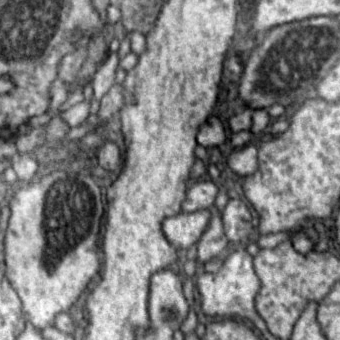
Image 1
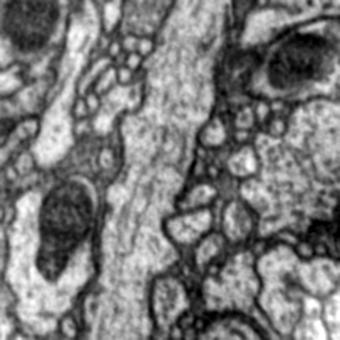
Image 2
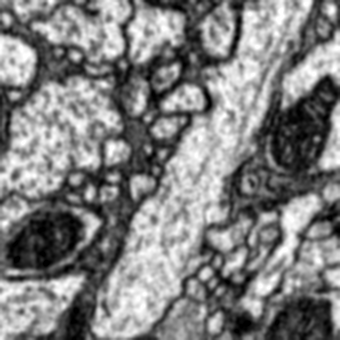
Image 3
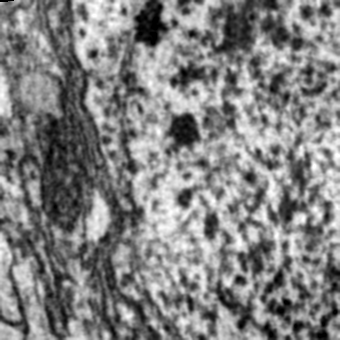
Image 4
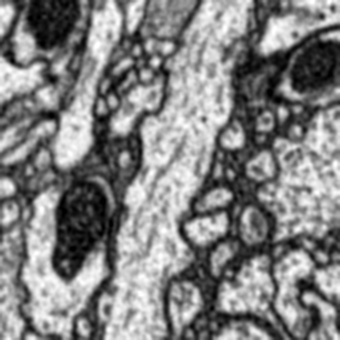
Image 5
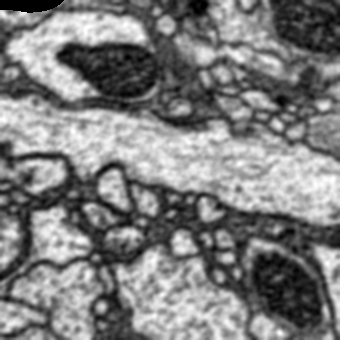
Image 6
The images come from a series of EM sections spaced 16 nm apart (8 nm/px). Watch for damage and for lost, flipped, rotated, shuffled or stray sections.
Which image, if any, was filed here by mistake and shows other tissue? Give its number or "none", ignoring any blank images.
4

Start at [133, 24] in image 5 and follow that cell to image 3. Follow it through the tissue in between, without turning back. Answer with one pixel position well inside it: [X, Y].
[214, 325]

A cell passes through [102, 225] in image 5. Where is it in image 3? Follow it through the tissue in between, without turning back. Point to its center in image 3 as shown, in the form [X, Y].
[324, 97]

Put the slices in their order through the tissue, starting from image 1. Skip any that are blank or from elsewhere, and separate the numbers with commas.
1, 6, 3, 2, 5

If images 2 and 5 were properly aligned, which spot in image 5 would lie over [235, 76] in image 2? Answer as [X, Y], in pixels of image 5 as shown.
[256, 80]

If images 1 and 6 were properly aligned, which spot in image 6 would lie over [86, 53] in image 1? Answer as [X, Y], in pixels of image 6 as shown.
[282, 80]

